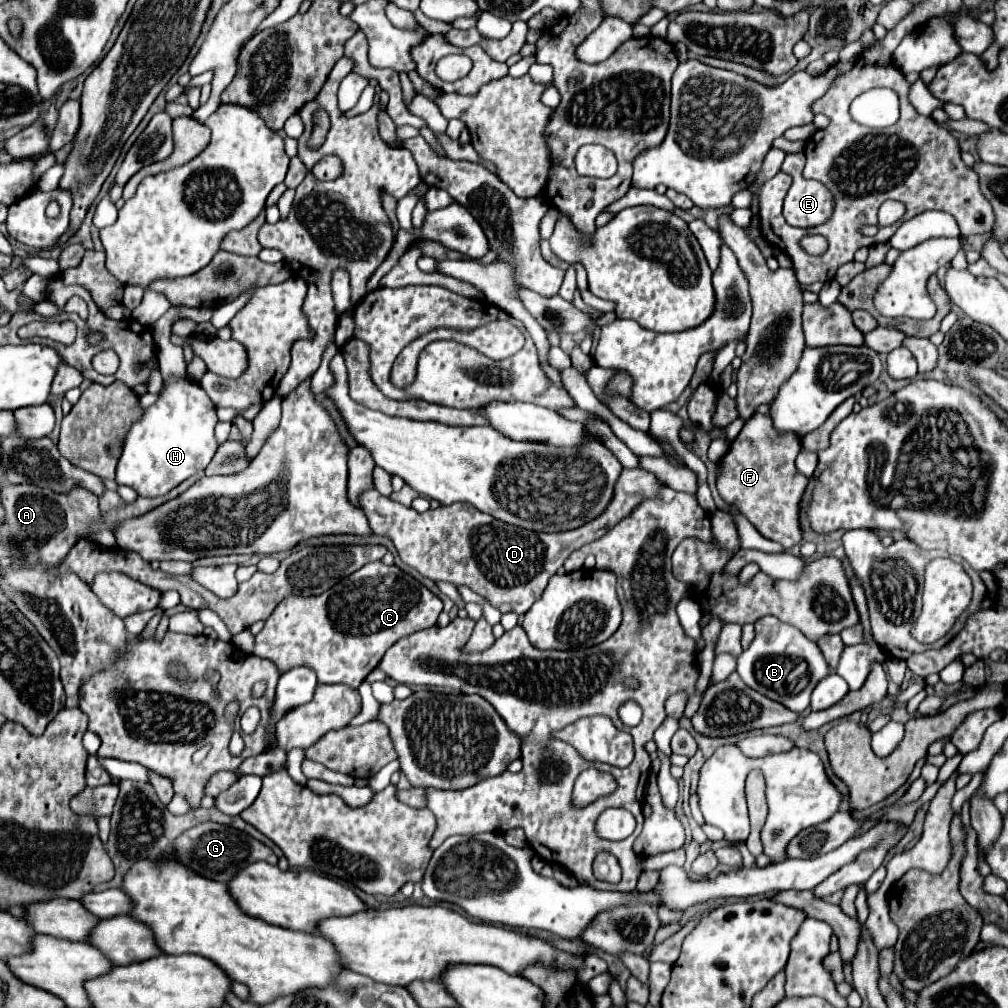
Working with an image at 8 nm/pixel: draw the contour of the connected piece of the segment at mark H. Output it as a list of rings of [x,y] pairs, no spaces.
[[[168,377],[164,381],[164,389],[160,391],[158,401],[146,409],[144,419],[136,421],[126,435],[122,457],[116,469],[116,483],[132,487],[140,497],[158,497],[174,489],[184,479],[202,473],[210,463],[210,459],[214,457],[214,451],[218,449],[218,441],[214,437],[216,423],[218,423],[216,407],[206,395],[206,391],[200,387],[200,383],[188,377]]]

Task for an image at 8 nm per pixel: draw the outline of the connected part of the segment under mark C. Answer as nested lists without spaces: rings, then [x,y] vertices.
[[[374,561],[354,571],[350,577],[342,579],[338,585],[322,595],[288,595],[286,599],[282,599],[270,619],[266,619],[264,629],[254,637],[252,655],[272,661],[278,667],[280,675],[294,667],[308,667],[314,669],[314,673],[318,675],[318,683],[322,685],[344,683],[352,689],[358,689],[366,675],[376,669],[388,647],[392,647],[404,635],[408,637],[416,631],[434,627],[440,611],[442,601],[424,585],[420,585],[412,575],[404,573],[396,565],[384,565],[382,561]]]

